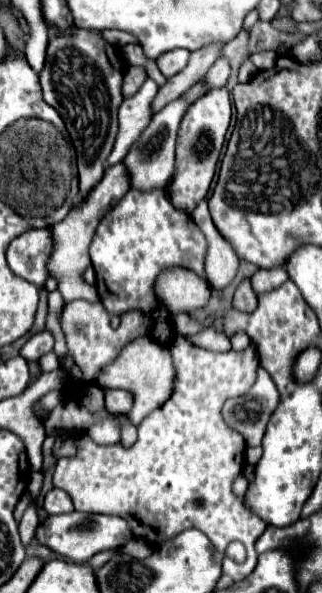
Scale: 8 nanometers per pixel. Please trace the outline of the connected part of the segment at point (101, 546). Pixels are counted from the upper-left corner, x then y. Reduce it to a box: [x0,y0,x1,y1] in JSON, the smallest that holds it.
[37,512,133,564]

